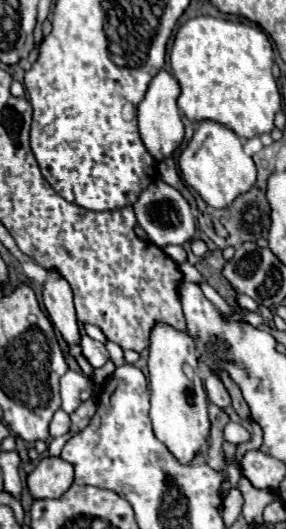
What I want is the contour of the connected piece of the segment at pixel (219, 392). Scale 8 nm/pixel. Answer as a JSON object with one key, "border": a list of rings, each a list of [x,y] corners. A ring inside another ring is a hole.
{"border":[[[210,375],[210,377],[206,377],[204,387],[206,387],[208,399],[210,399],[214,405],[218,405],[220,409],[230,407],[230,395],[228,395],[228,391],[224,389],[224,385],[222,385],[222,381],[220,381],[218,375]]]}

